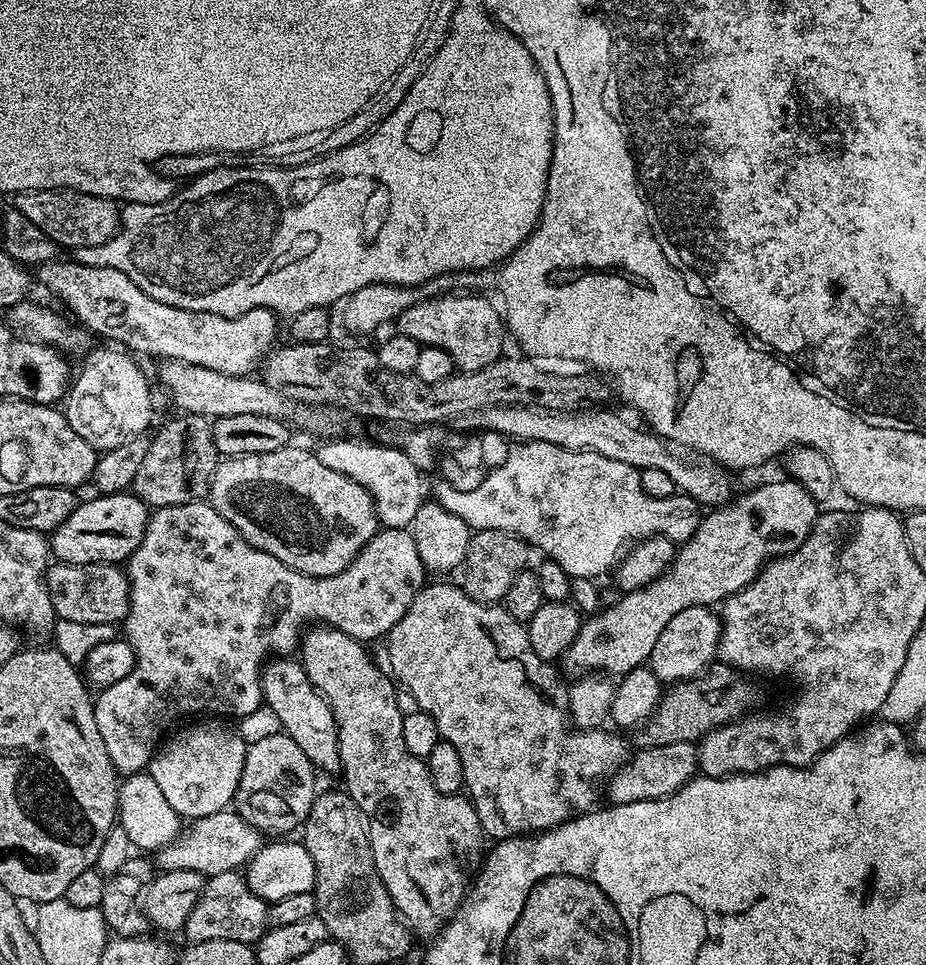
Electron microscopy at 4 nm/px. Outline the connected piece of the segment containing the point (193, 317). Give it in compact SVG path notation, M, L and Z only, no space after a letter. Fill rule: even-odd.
M57 258L35 269L41 286L53 292L76 315L81 329L105 336L108 339L105 341L123 346L129 353L160 356L161 361L177 360L231 376L250 376L277 343L278 316L269 308L255 308L237 316L182 310L150 298L150 294L138 290L122 270L79 264L74 258L62 260Z

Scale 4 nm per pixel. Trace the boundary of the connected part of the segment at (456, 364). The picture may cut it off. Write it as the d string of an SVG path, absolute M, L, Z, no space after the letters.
M432 294L427 300L420 300L414 306L402 310L402 314L394 322L394 328L399 335L414 338L414 342L423 347L446 350L446 354L450 354L452 359L453 369L461 372L482 370L500 359L505 351L506 325L499 307L489 300L484 296Z

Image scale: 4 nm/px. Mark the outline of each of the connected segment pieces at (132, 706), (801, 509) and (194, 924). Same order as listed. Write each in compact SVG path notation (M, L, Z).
M191 500L188 504L155 509L148 517L146 534L142 534L142 542L138 542L138 550L134 550L134 554L126 561L126 571L128 573L128 614L122 621L122 636L130 642L134 650L136 665L130 674L126 674L126 678L122 678L122 682L114 682L114 686L103 689L94 700L96 706L94 718L98 722L98 734L102 734L102 742L106 742L106 754L110 754L110 762L120 774L145 771L165 739L166 733L173 727L171 724L175 720L182 719L183 716L192 716L188 718L203 716L241 718L258 710L264 704L260 674L266 661L271 656L284 658L295 653L306 626L319 622L329 628L342 630L361 642L376 640L379 636L380 639L387 637L392 627L402 618L402 614L406 614L410 602L414 602L414 598L426 583L426 569L422 558L418 558L418 546L414 546L414 538L408 528L381 527L372 535L370 542L362 546L362 550L356 555L354 562L346 566L346 570L333 576L310 576L294 571L290 566L278 562L274 554L266 554L250 542L246 542L246 538L242 538L242 534L238 534L238 530L230 526L230 522L226 522L226 518L222 518L222 514L218 514L218 510L214 510L211 503L204 500Z
M791 478L772 480L745 496L737 495L731 502L716 506L712 512L703 517L700 525L688 540L683 541L676 549L676 556L667 572L663 572L654 582L642 586L633 592L623 593L620 602L609 608L601 607L595 615L589 615L581 623L574 642L565 650L562 657L562 668L569 677L579 678L589 674L607 674L612 678L623 678L630 670L647 665L650 654L654 650L654 642L670 618L682 614L682 610L716 606L728 596L742 590L754 580L764 569L769 560L777 560L779 556L790 554L806 542L810 530L818 515L818 502L798 481Z
M239 871L223 872L205 879L202 894L194 910L190 910L190 918L186 918L182 932L183 935L188 935L187 939L193 944L210 942L213 938L226 938L227 941L252 946L270 927L268 906L269 901L258 898L258 894L250 890L247 880Z

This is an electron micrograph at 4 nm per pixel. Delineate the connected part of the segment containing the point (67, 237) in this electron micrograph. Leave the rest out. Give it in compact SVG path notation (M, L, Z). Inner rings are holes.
M30 190L15 193L14 203L19 212L26 214L26 218L30 218L30 222L34 222L34 226L61 249L102 246L120 229L121 205L105 196L71 190Z

